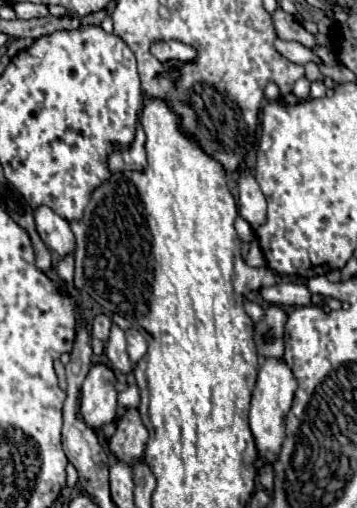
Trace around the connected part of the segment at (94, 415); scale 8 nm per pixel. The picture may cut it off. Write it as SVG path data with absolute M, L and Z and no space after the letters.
M95 364L81 386L79 416L93 430L99 430L115 420L117 392L113 382L113 370L103 364Z

